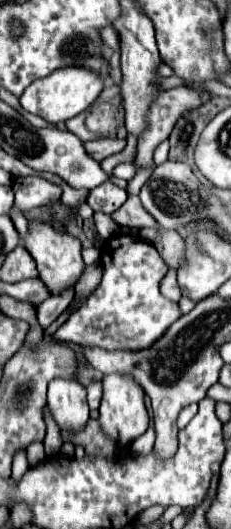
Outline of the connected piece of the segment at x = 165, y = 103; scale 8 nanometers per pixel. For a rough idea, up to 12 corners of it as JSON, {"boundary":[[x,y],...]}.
{"boundary":[[185,87],[159,91],[137,141],[137,167],[169,137],[181,109],[199,97]]}

